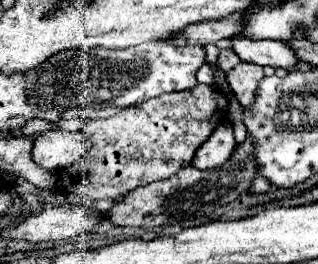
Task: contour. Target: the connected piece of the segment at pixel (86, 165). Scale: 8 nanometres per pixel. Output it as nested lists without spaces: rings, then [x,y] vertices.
[[[197,84],[191,90],[169,92],[169,94],[151,98],[139,106],[121,110],[115,116],[105,118],[105,120],[89,120],[83,132],[91,138],[91,150],[83,158],[79,158],[79,162],[69,166],[67,172],[81,176],[81,180],[85,182],[85,190],[87,190],[85,196],[91,200],[117,198],[129,192],[131,188],[137,188],[137,186],[143,186],[155,180],[171,178],[179,168],[183,168],[183,164],[191,164],[195,150],[203,144],[203,140],[207,140],[207,134],[219,122],[225,120],[225,108],[227,108],[225,96],[219,90],[213,90],[213,94],[209,90],[213,90],[213,86]]]

